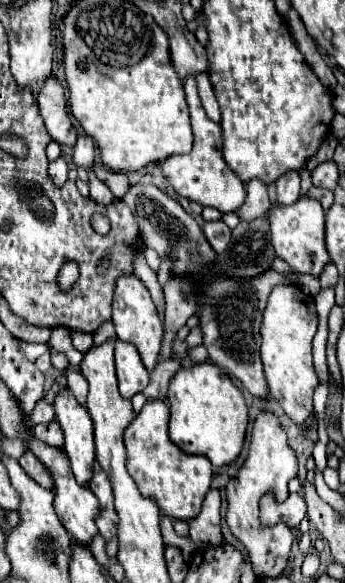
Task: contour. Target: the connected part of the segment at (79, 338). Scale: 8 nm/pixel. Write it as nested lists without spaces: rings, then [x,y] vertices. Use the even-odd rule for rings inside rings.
[[[71,330],[71,340],[73,340],[73,346],[75,346],[79,352],[87,352],[87,350],[93,346],[93,336],[87,334],[87,332]]]

